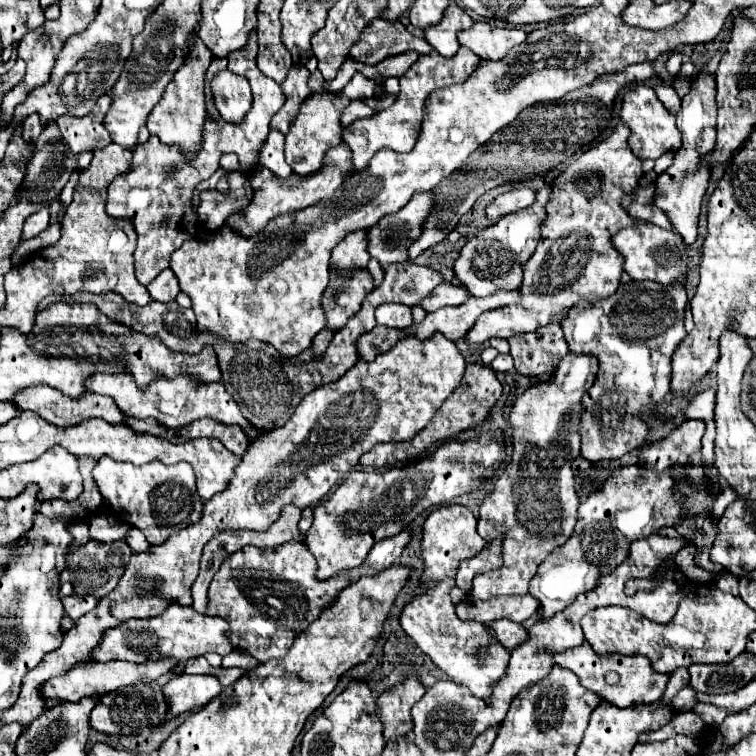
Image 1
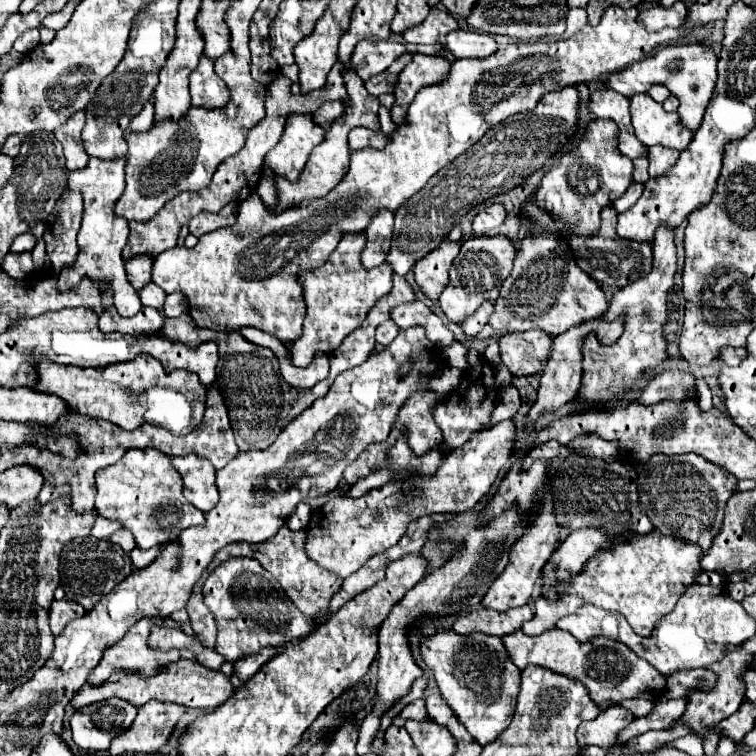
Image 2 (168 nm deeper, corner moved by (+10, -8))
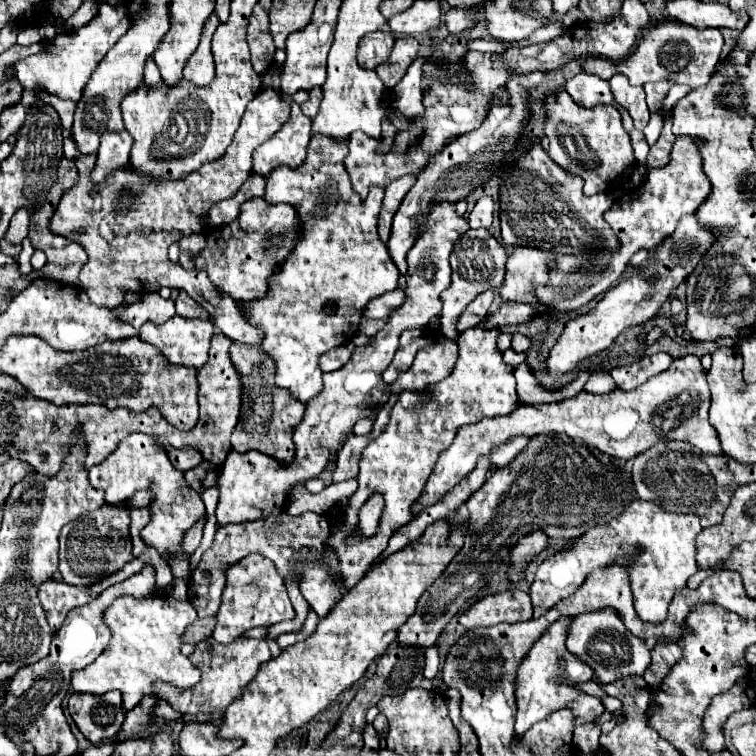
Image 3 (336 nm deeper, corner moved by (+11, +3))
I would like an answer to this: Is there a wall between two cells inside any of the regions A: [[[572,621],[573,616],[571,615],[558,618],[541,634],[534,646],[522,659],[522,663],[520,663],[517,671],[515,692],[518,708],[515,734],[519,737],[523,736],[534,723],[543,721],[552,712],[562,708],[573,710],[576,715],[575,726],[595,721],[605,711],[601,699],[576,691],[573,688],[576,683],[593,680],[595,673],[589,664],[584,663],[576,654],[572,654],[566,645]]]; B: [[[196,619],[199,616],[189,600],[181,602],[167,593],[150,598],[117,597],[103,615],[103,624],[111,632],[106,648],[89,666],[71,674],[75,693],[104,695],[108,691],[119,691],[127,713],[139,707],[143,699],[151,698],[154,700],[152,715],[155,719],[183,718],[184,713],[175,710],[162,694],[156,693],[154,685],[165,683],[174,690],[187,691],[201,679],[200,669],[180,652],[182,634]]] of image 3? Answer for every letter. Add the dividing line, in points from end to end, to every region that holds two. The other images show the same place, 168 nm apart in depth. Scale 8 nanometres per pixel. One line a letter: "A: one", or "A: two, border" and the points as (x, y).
A: one
B: one

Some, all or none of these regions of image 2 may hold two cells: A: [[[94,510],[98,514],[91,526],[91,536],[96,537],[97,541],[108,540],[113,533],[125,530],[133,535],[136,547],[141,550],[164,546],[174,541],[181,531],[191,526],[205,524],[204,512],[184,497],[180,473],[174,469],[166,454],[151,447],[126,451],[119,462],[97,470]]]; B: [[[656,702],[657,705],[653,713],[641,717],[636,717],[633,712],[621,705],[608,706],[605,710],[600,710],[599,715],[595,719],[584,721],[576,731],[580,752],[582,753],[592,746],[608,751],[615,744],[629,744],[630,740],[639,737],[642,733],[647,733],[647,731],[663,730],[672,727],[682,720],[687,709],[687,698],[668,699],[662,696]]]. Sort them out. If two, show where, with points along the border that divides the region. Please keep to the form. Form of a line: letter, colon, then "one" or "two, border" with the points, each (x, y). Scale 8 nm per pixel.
A: two, border (97, 514), (117, 521), (122, 529)
B: two, border (636, 718), (617, 736), (616, 743)

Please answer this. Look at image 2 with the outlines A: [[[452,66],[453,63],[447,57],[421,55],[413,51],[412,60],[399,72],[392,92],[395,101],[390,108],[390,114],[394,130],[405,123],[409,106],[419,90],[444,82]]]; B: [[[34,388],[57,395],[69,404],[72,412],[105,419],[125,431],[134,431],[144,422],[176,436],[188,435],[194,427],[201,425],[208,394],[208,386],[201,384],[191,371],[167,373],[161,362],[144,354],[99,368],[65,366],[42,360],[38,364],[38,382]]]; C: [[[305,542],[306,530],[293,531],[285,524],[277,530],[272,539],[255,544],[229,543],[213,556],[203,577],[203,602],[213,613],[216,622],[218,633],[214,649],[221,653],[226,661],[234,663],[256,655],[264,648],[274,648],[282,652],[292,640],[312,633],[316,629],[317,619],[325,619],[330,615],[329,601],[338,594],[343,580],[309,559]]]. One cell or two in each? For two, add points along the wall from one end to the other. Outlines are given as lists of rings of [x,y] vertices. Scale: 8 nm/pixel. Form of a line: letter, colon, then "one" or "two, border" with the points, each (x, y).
A: one
B: one
C: two, border (205, 575), (228, 558), (251, 556), (273, 576), (284, 593), (305, 614), (327, 612)

